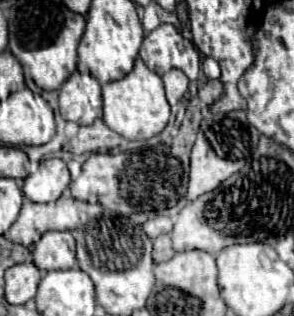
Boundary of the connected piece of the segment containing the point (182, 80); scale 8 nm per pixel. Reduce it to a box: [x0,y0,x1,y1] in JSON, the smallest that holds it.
[163,70,189,106]

